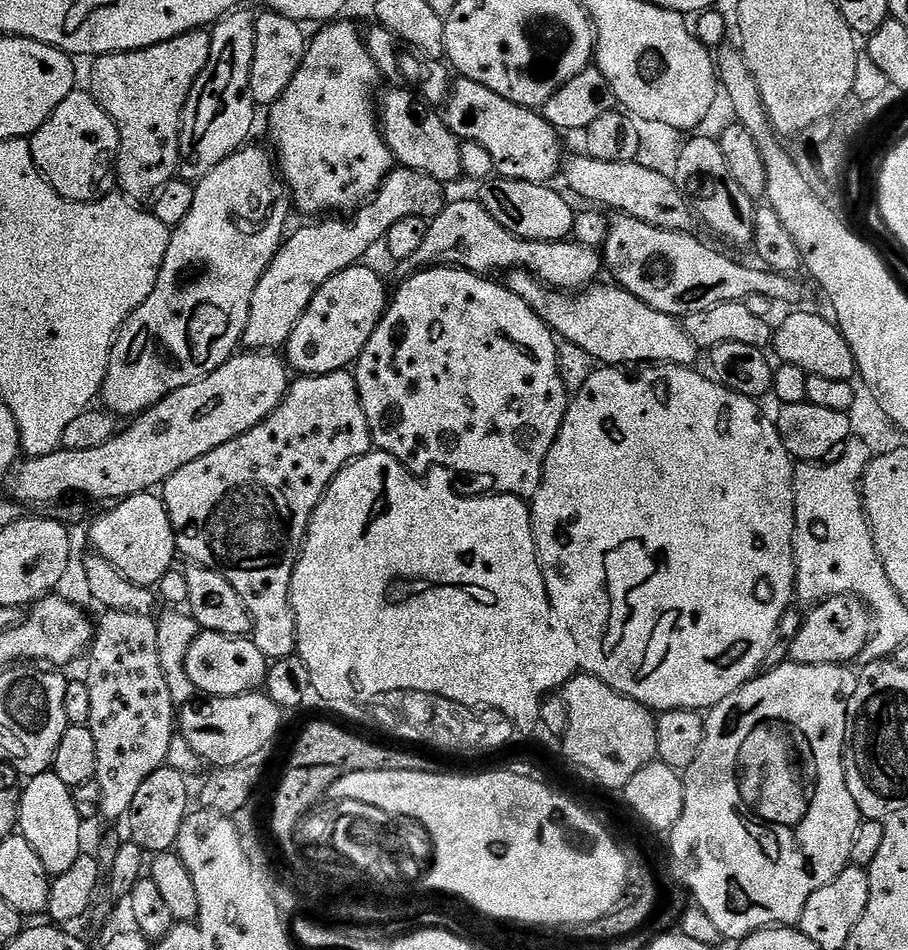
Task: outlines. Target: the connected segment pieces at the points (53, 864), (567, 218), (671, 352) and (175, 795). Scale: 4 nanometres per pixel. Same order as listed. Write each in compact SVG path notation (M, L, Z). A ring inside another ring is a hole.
M49 770L40 776L33 776L23 785L20 793L20 823L19 835L34 846L38 858L42 858L42 866L46 866L49 877L55 878L66 874L74 862L82 854L80 848L80 827L82 821L78 810L74 810L72 789L58 778L56 773Z
M489 178L483 181L479 188L480 205L490 210L490 218L494 218L498 226L506 226L510 234L518 234L518 238L527 240L568 240L571 237L576 212L568 205L569 197L559 196L552 186Z
M512 270L507 273L506 287L526 306L530 306L552 329L560 340L582 346L595 360L604 366L659 366L661 364L695 365L698 349L696 343L686 334L683 323L677 317L667 316L654 306L634 298L624 288L607 288L601 282L569 294L558 288L549 288L543 280L537 280L531 272Z
M165 766L154 770L154 774L150 774L146 782L142 782L126 817L128 828L132 831L131 843L138 845L148 854L171 852L175 849L178 830L182 828L182 822L190 811L188 780L185 773Z

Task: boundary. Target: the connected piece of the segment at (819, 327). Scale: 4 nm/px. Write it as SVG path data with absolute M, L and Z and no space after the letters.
M804 310L789 311L792 313L775 329L771 342L771 347L776 348L775 359L780 364L798 366L809 376L851 381L857 375L856 359L840 329L827 315L815 316L812 312L800 311Z

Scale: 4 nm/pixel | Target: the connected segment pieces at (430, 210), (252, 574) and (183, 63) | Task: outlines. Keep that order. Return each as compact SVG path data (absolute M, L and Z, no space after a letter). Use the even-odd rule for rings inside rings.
M397 167L388 173L379 192L355 209L347 219L320 218L317 224L308 224L298 229L293 236L291 233L276 251L258 286L254 286L243 347L248 350L283 349L294 326L298 326L298 318L306 314L314 294L326 286L330 277L361 263L365 259L364 255L375 244L379 245L383 241L394 222L402 222L402 218L411 216L436 217L446 203L444 192L445 185L439 184L434 178L409 168Z
M351 371L331 372L321 376L300 376L291 381L288 393L282 398L279 406L261 424L254 426L254 430L234 438L234 442L226 442L226 446L218 446L218 450L210 450L210 454L202 454L202 458L194 458L194 462L182 466L182 470L178 470L162 485L162 499L176 535L177 553L183 559L185 556L186 559L192 560L188 562L193 565L213 568L226 578L226 582L230 582L230 586L234 586L234 590L238 590L238 598L242 598L252 619L250 638L258 646L258 650L262 650L264 659L269 662L281 660L296 652L296 615L292 609L292 575L296 569L296 561L300 559L300 549L304 547L304 537L308 534L308 524L312 520L314 510L324 496L324 492L332 485L332 479L351 460L365 456L367 452L373 451L373 448L370 426L366 422L366 410L362 410L356 378Z
M197 30L137 52L112 52L108 56L97 56L91 61L91 94L98 106L102 106L106 114L110 114L114 126L118 126L120 149L116 152L114 180L120 183L119 191L133 201L140 202L143 196L155 196L163 184L177 175L180 166L180 119L190 90L210 58L211 45L211 35L207 31Z

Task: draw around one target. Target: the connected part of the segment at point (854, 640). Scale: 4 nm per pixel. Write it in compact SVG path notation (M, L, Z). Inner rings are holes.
M832 596L829 600L821 600L811 609L812 612L803 617L798 634L792 639L792 645L788 651L791 663L805 664L806 666L818 666L819 664L847 665L848 660L859 657L868 644L868 637L872 635L873 619L869 609L855 596Z

